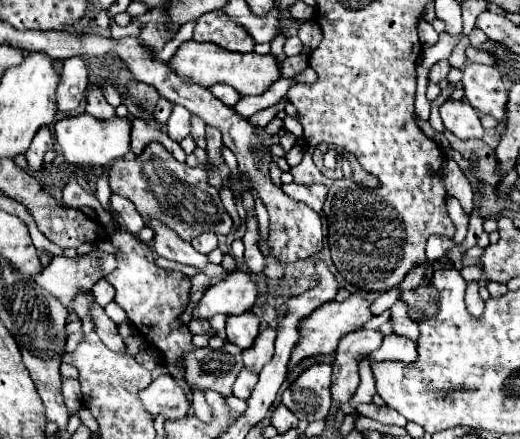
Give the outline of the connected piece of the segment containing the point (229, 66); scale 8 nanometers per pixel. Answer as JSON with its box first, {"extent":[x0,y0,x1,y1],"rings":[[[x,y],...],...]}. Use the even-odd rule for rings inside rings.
{"extent":[169,41,281,95],"rings":[[[187,41],[177,49],[175,57],[169,63],[177,71],[177,75],[187,81],[199,83],[203,87],[211,87],[213,83],[225,83],[231,85],[239,95],[261,95],[281,77],[279,61],[271,53],[233,53],[213,43]]]}

